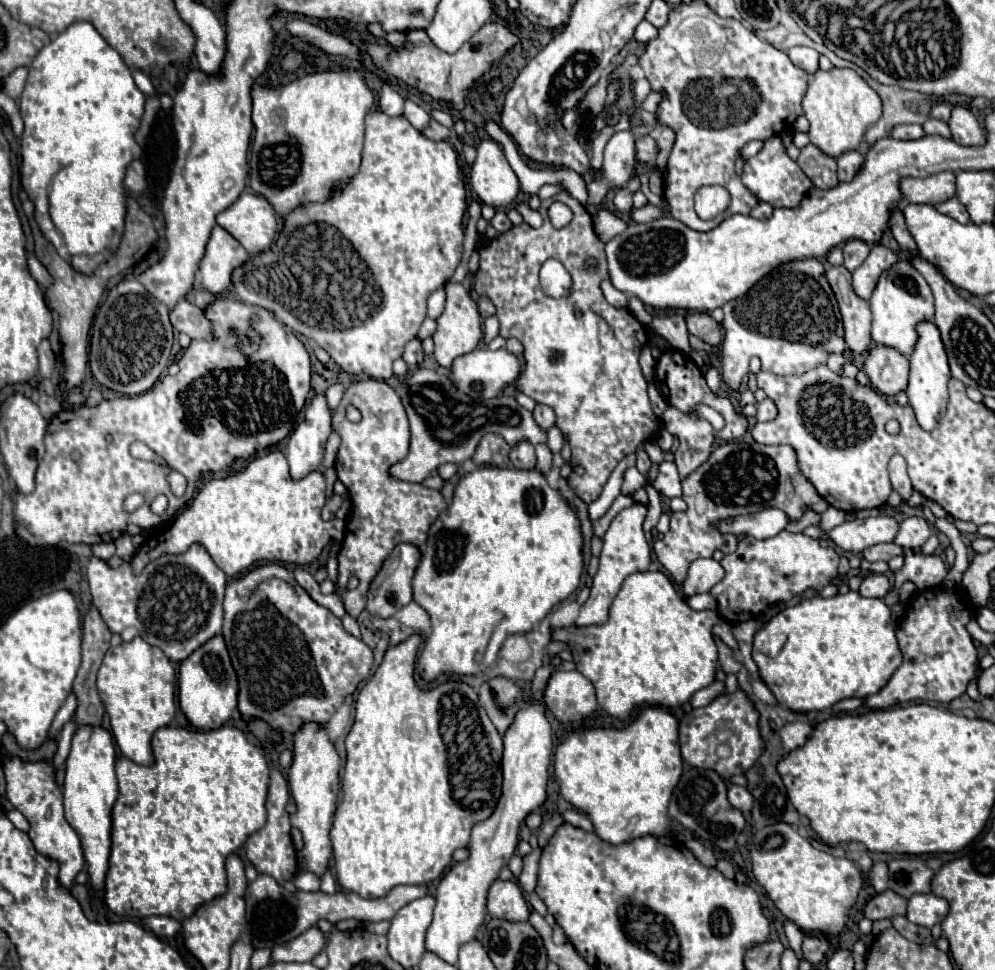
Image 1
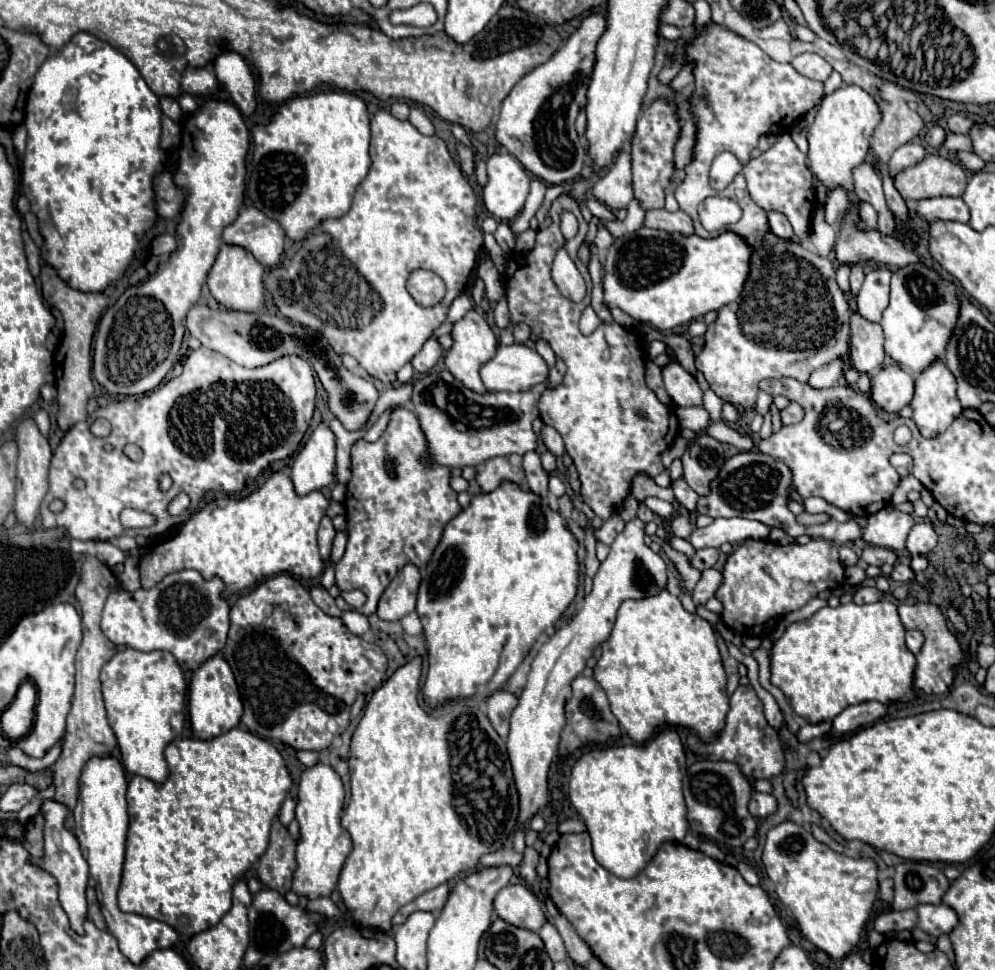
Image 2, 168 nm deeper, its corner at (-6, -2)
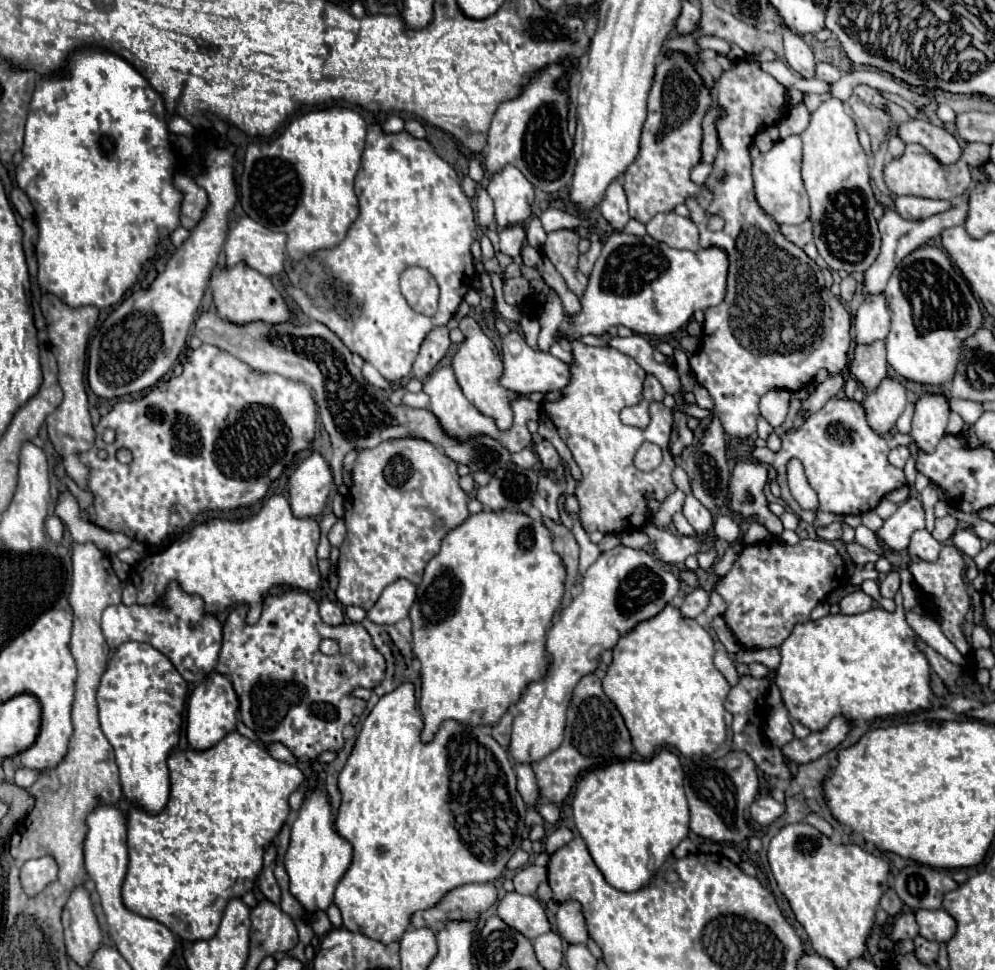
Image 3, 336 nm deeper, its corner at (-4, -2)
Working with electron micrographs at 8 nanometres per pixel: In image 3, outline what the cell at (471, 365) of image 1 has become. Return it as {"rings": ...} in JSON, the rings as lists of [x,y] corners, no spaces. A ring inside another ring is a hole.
{"rings":[[[509,332],[507,336],[503,336],[503,368],[505,370],[503,370],[501,384],[519,394],[563,390],[571,380],[569,364],[561,362],[559,358],[551,356],[549,352],[537,352],[529,348],[519,332]]]}

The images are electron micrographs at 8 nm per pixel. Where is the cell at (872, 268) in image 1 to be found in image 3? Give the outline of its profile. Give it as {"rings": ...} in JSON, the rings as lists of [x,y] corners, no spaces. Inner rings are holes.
{"rings":[[[867,296],[855,314],[857,344],[869,344],[885,340],[889,334],[889,312],[885,308],[885,296]]]}

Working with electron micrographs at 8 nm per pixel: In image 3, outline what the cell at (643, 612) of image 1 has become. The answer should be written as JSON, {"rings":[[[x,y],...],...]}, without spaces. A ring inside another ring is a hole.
{"rings":[[[671,604],[651,620],[635,626],[613,648],[613,664],[603,678],[603,690],[613,700],[631,732],[633,746],[639,756],[651,758],[661,748],[677,750],[685,758],[709,756],[727,740],[725,726],[725,698],[729,684],[725,676],[713,666],[713,638],[691,618],[681,618],[679,610]]]}

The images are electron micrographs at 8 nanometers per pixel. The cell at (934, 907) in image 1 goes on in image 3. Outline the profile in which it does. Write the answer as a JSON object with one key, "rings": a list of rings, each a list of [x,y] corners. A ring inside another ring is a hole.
{"rings":[[[917,910],[919,934],[933,942],[947,942],[955,934],[955,920],[945,910]]]}

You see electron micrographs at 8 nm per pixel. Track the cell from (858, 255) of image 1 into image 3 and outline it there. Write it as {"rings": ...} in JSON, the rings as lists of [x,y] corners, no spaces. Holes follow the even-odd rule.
{"rings":[[[847,276],[847,278],[841,280],[841,300],[849,302],[853,298],[855,290],[857,290],[857,282],[851,276]]]}

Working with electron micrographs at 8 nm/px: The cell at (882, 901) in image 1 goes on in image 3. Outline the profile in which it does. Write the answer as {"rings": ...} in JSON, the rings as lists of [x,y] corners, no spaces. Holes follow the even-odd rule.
{"rings":[[[911,910],[899,914],[895,918],[895,924],[893,924],[893,930],[891,934],[887,936],[891,942],[899,942],[899,940],[905,940],[905,938],[915,938],[919,934],[919,926],[915,922],[915,914]]]}

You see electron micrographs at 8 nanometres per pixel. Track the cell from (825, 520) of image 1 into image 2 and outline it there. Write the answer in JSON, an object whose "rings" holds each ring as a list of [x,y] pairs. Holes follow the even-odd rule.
{"rings":[[[803,512],[803,514],[797,516],[797,520],[807,526],[807,524],[823,524],[823,522],[831,520],[831,516],[829,514],[809,514],[809,512]]]}

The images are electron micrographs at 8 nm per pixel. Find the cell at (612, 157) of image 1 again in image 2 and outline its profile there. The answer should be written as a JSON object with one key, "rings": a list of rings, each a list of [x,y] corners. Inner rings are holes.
{"rings":[[[621,150],[603,178],[593,186],[593,196],[603,202],[607,208],[619,210],[633,200],[631,186],[631,152]]]}

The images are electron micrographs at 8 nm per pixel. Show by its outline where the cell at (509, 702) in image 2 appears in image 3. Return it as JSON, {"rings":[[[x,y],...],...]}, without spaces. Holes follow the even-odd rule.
{"rings":[[[507,712],[507,714],[501,718],[501,722],[491,728],[491,736],[493,736],[503,748],[507,748],[509,742],[511,742],[511,724],[513,724],[513,716]]]}

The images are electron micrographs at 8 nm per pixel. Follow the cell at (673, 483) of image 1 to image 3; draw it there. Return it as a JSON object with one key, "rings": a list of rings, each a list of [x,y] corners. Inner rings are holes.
{"rings":[[[689,494],[685,498],[683,516],[687,518],[687,522],[695,528],[695,532],[699,536],[707,536],[713,530],[713,516],[711,516],[711,512],[693,494]]]}

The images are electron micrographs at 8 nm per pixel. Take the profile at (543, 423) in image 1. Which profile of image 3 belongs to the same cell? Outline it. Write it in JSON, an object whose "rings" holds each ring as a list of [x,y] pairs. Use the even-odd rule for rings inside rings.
{"rings":[[[541,440],[541,442],[535,446],[535,452],[537,452],[537,456],[539,456],[539,460],[541,460],[541,464],[543,464],[545,470],[551,470],[551,472],[553,472],[553,470],[559,466],[559,462],[561,462],[557,450],[555,450],[553,444],[547,442],[547,440]]]}

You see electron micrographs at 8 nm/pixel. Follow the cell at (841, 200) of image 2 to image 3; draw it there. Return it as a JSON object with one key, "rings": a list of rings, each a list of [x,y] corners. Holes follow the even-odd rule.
{"rings":[[[803,222],[803,224],[797,224],[797,226],[789,226],[786,224],[780,225],[780,231],[789,242],[793,242],[795,246],[803,248],[805,244],[809,244],[813,240],[813,234],[811,234],[811,222]]]}

